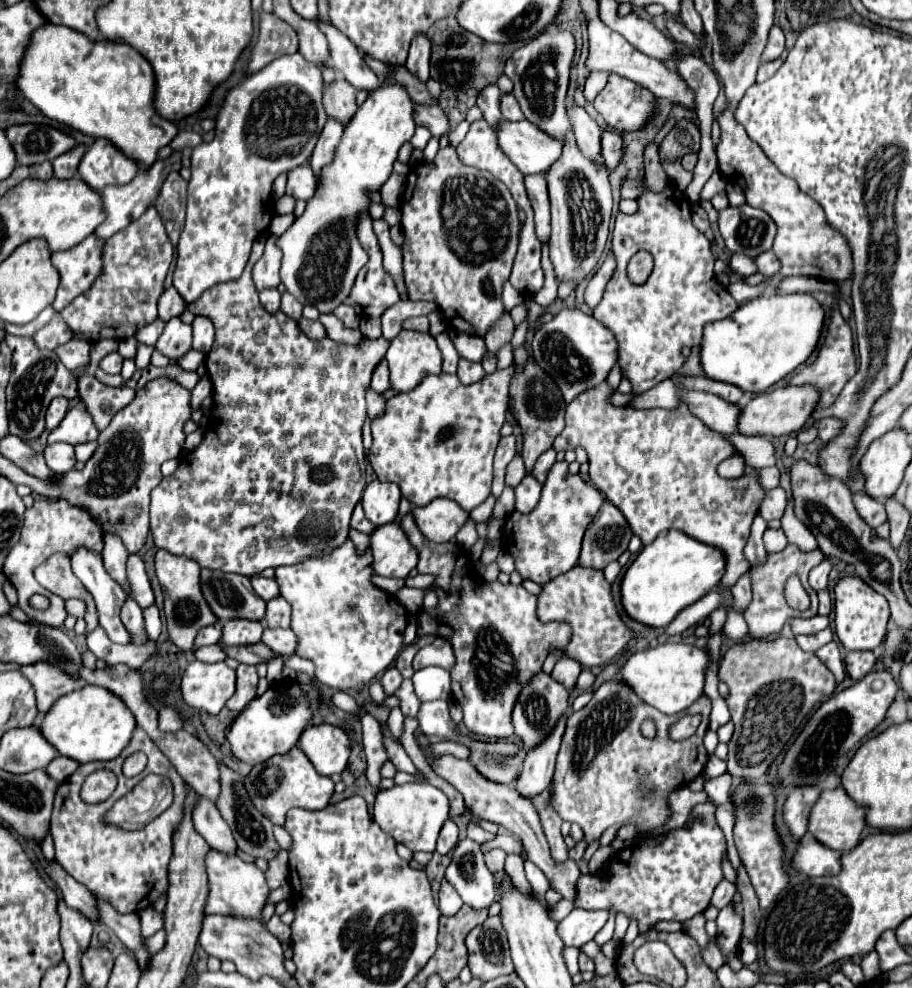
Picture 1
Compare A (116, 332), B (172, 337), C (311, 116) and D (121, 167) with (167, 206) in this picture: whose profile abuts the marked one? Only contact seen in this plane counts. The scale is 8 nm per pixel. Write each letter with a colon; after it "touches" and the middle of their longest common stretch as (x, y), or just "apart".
A: touches (162, 223)
B: apart
C: touches (185, 213)
D: apart

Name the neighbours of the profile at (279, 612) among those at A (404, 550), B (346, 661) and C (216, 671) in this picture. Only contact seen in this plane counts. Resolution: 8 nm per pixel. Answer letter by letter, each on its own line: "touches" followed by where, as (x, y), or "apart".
A: apart
B: touches (290, 606)
C: apart

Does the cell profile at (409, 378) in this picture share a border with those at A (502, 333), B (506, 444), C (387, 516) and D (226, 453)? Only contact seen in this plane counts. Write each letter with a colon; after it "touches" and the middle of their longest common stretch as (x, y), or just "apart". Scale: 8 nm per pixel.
A: apart
B: apart
C: apart
D: touches (387, 350)

